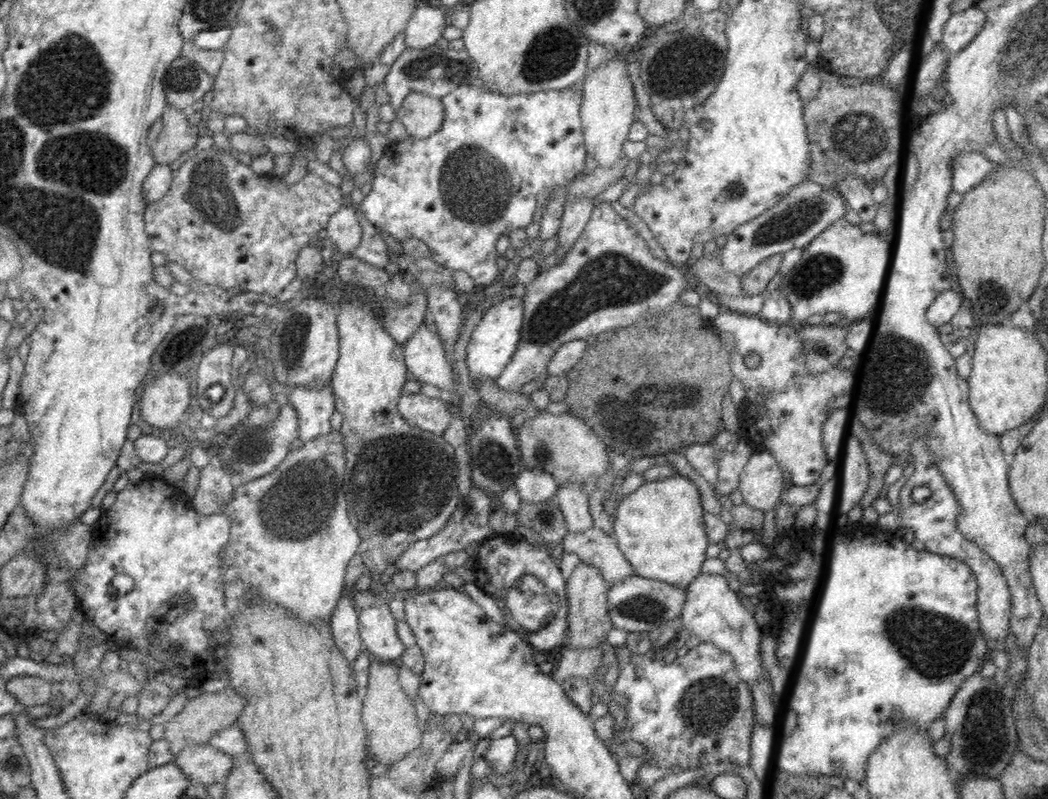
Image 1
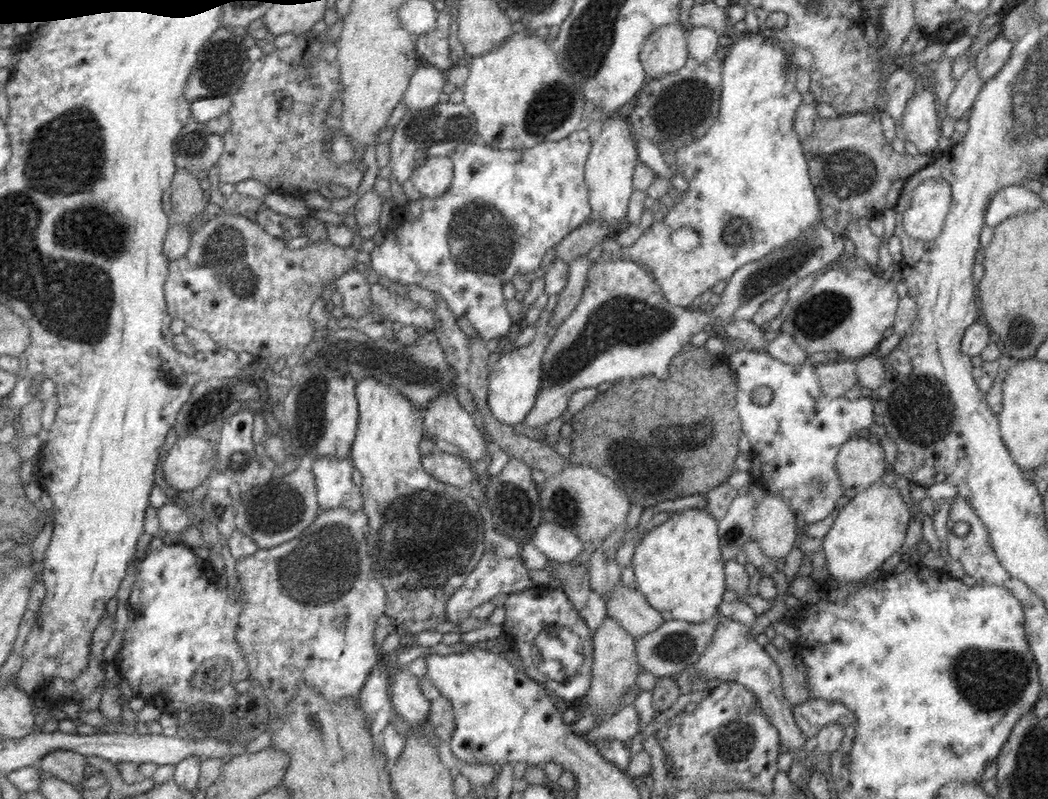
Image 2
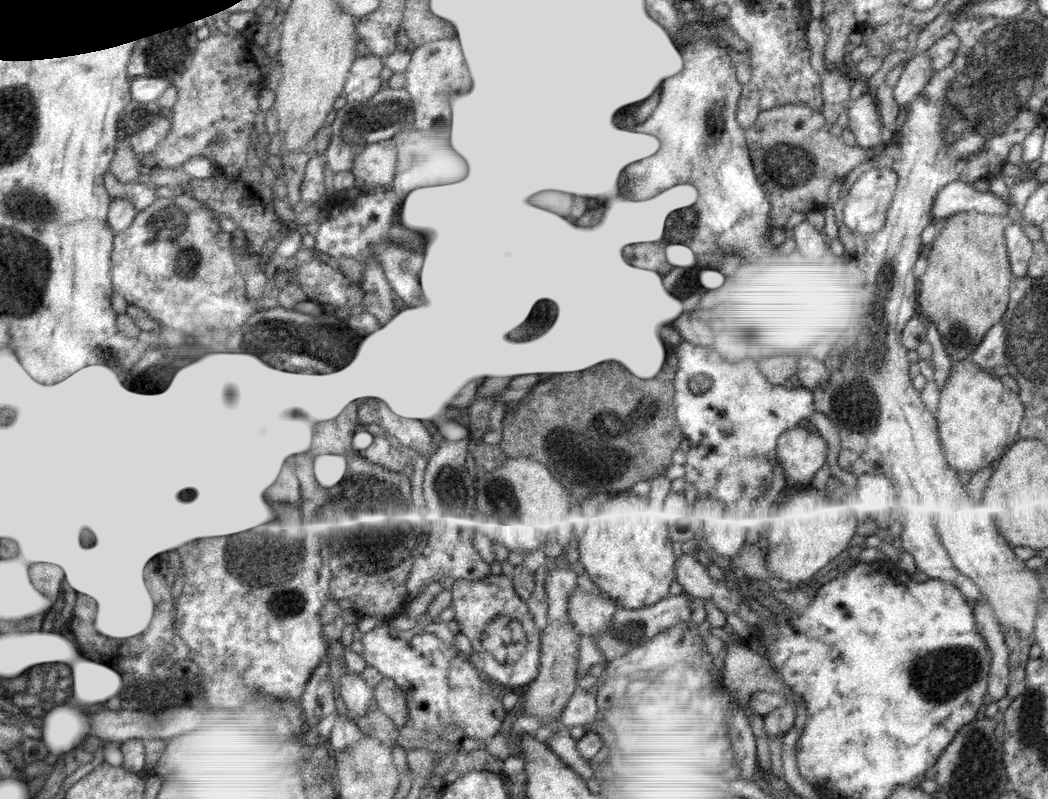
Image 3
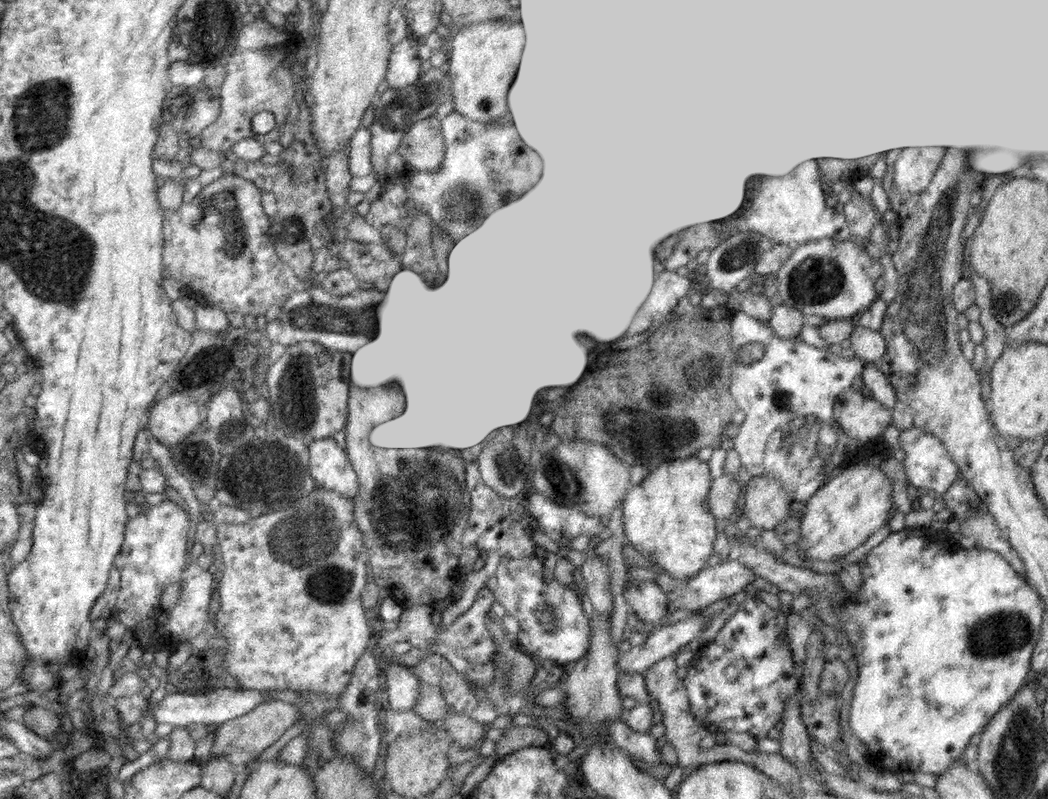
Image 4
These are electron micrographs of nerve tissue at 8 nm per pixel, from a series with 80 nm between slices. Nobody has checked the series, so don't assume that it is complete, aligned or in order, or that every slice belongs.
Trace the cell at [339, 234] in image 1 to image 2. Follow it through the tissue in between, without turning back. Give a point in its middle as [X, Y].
[353, 286]

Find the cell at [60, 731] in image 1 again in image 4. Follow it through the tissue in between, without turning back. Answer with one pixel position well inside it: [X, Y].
[154, 791]

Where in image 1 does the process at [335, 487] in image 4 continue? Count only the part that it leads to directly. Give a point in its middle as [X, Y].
[314, 408]

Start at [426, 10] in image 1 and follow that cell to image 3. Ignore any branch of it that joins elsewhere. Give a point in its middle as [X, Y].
[363, 82]

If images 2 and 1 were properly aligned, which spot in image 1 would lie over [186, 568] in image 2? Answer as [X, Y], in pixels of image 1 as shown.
[159, 500]

